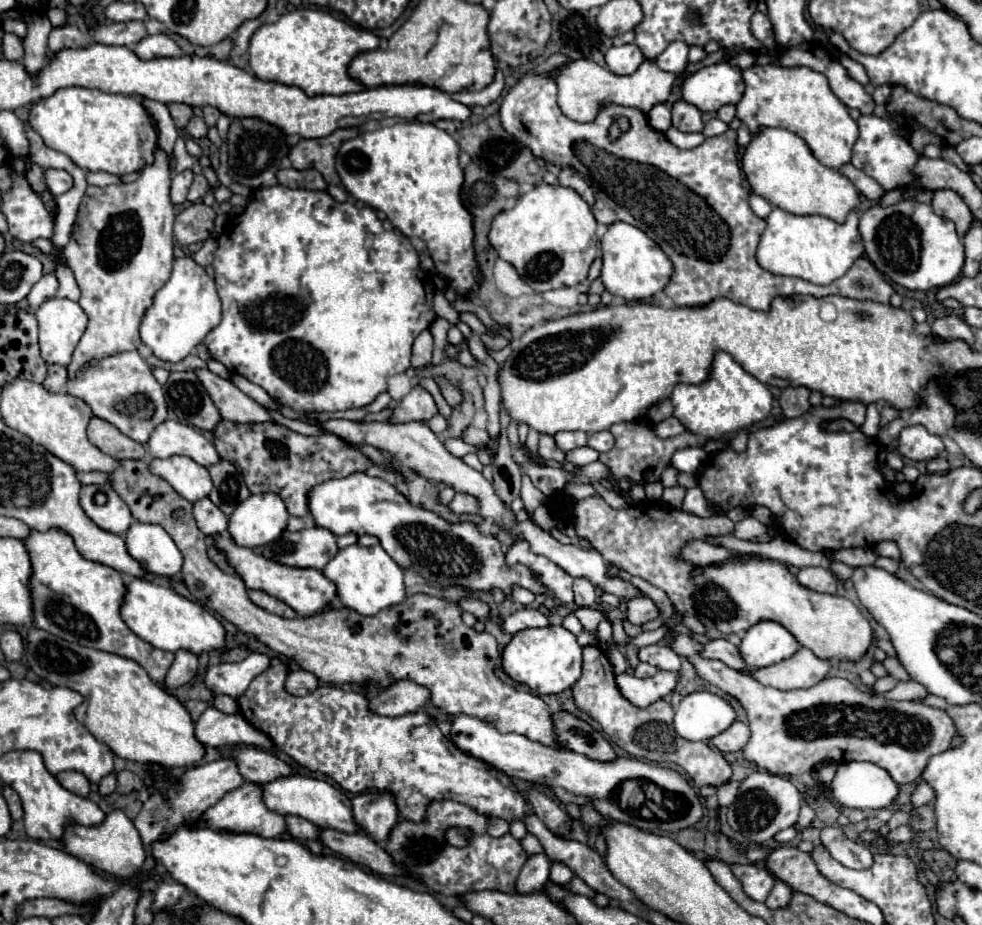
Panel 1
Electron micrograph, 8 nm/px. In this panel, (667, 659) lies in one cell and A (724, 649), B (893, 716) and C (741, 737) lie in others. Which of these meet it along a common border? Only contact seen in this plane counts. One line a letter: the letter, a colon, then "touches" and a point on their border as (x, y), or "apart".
A: apart
B: touches (673, 650)
C: apart

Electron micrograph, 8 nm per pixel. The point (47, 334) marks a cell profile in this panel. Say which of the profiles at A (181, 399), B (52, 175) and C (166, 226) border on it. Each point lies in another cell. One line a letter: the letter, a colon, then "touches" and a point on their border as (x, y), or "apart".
A: apart
B: apart
C: touches (83, 332)

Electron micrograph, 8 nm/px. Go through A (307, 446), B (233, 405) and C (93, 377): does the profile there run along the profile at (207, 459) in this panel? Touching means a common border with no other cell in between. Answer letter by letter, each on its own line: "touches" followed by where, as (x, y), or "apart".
A: touches (216, 451)
B: apart
C: touches (154, 429)

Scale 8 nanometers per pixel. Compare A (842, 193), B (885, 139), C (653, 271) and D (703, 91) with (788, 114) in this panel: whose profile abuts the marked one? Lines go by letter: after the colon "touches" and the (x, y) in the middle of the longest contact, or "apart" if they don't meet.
A: touches (803, 141)
B: touches (855, 141)
C: apart
D: touches (744, 86)

